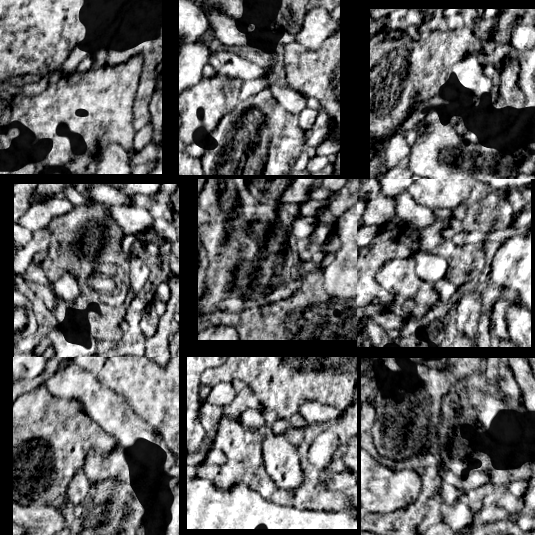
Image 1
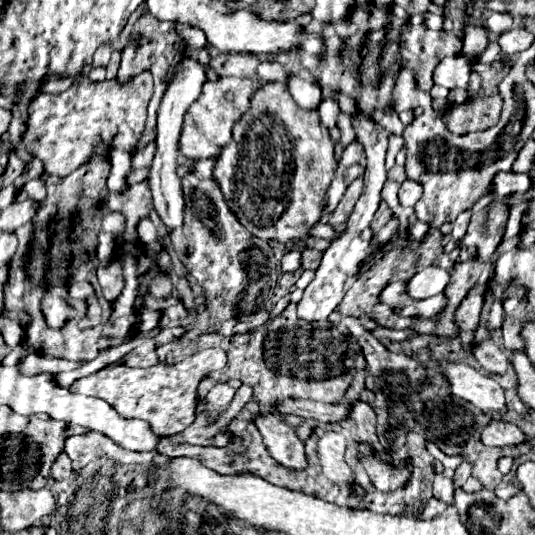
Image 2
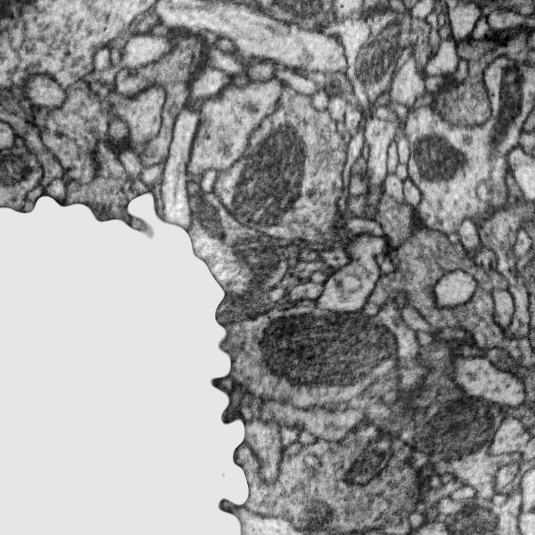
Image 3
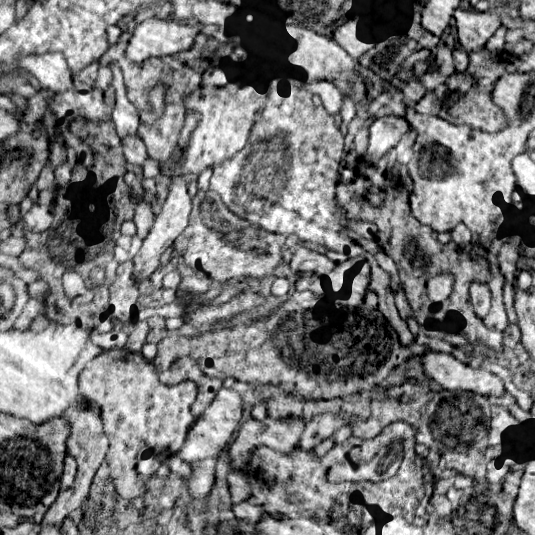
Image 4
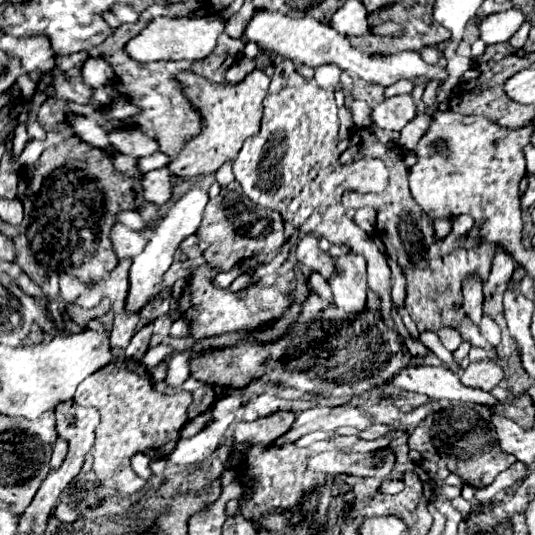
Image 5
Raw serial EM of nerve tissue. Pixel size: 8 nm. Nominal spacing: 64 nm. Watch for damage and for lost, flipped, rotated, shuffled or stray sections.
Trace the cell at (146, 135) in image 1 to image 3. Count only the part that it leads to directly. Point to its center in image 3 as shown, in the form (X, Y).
(150, 175)

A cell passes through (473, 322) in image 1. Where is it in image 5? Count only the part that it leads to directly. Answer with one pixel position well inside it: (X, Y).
(474, 294)

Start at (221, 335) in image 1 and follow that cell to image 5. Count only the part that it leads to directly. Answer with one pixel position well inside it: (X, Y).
(134, 420)

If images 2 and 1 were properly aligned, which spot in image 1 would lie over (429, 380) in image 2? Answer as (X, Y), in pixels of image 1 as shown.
(440, 393)

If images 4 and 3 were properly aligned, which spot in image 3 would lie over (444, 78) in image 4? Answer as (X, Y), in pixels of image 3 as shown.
(436, 67)

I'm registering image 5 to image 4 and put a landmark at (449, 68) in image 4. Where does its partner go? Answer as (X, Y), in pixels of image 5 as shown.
(465, 65)

